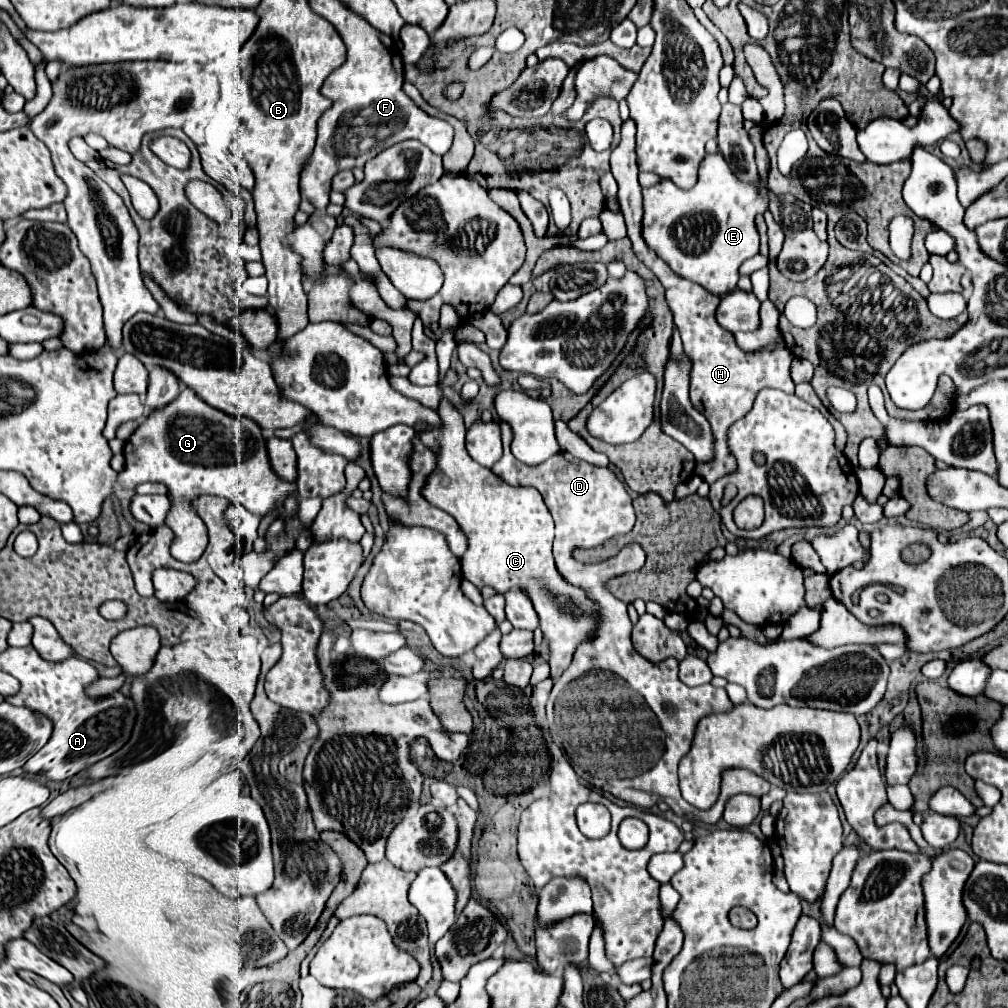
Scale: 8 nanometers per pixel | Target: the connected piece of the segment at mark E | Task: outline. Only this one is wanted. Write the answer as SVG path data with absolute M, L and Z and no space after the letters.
M714 153L714 155L706 155L704 161L700 163L698 183L692 189L684 191L684 189L678 189L670 179L662 179L658 185L642 189L642 195L644 195L642 237L644 237L646 245L658 257L662 257L676 275L706 287L710 293L722 297L722 295L734 291L738 277L740 277L738 267L746 259L750 259L758 253L760 239L758 239L754 215L764 213L768 207L764 185L760 183L760 189L758 189L754 185L738 181L736 175L732 175L728 163L722 159L722 155Z

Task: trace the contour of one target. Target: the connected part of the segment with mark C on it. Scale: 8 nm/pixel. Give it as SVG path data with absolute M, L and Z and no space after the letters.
M442 399L438 415L444 421L442 429L430 429L422 435L422 439L428 443L428 447L432 449L440 449L440 457L438 457L438 469L430 475L430 479L426 481L426 487L422 489L422 495L438 509L448 511L458 525L462 527L462 531L468 535L468 551L462 555L460 565L462 565L462 575L464 579L468 579L470 583L474 583L478 589L490 585L494 587L498 593L506 593L506 591L522 591L530 597L534 611L540 617L540 629L544 633L544 639L548 641L550 647L550 679L556 681L562 671L570 665L572 655L576 653L578 645L588 643L592 639L592 633L598 627L600 615L596 613L598 603L592 601L586 591L582 587L576 587L572 583L568 583L560 571L556 569L554 557L552 557L552 537L554 537L554 521L552 515L548 511L548 507L542 501L542 495L534 489L534 487L512 487L508 483L504 483L502 479L498 479L490 469L474 463L474 459L468 455L466 447L464 447L464 421L462 415L446 401Z

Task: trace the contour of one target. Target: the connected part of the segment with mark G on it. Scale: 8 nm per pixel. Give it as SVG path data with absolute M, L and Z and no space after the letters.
M186 387L178 395L176 403L152 411L150 417L134 431L126 441L124 457L126 467L118 473L113 494L120 501L125 518L137 534L149 532L150 527L138 523L130 513L134 489L138 483L146 481L166 485L170 499L166 525L176 535L172 555L184 563L197 561L208 544L207 529L196 513L194 499L202 495L220 495L228 497L232 503L242 503L250 513L266 515L274 507L276 497L296 493L294 483L278 479L278 475L270 471L266 439L254 421L226 415L224 411L206 405L192 389Z

